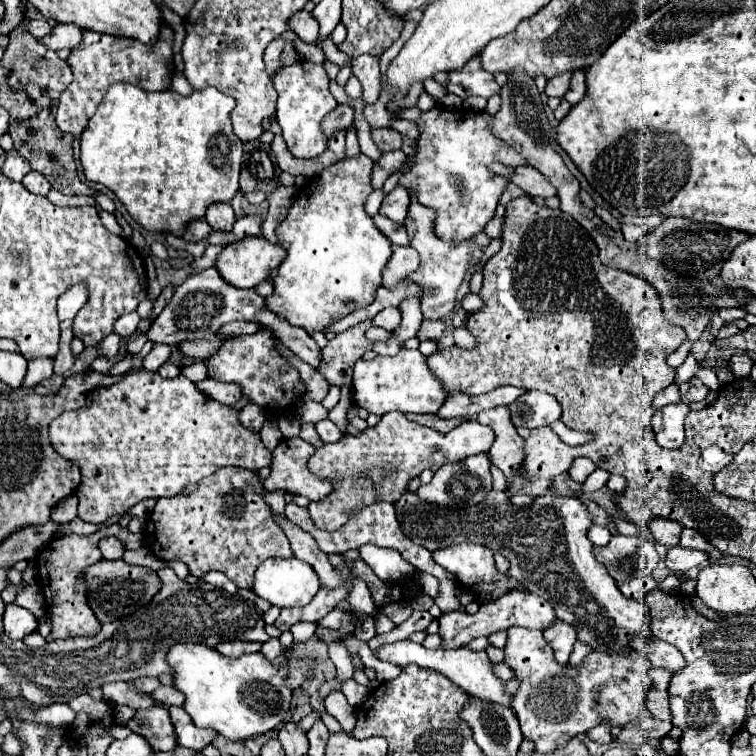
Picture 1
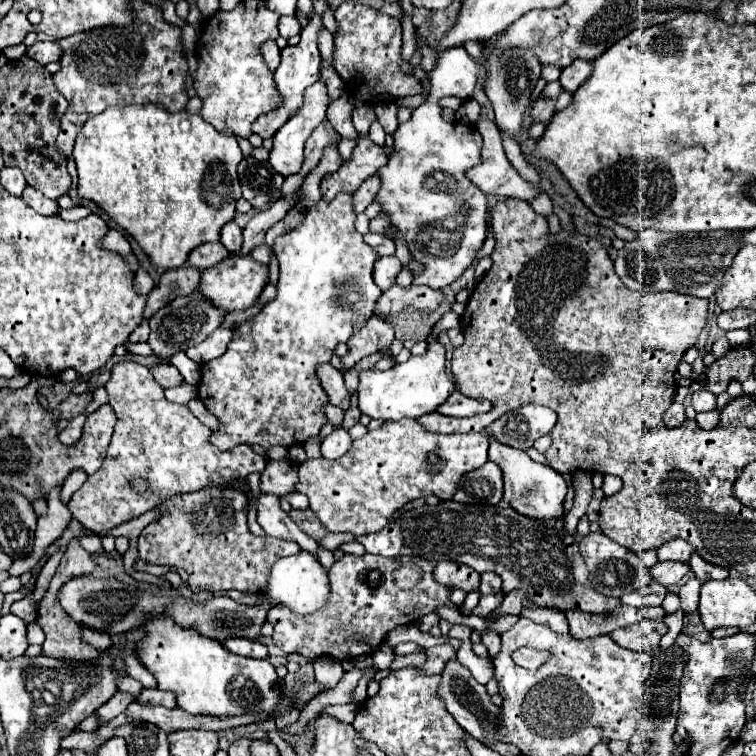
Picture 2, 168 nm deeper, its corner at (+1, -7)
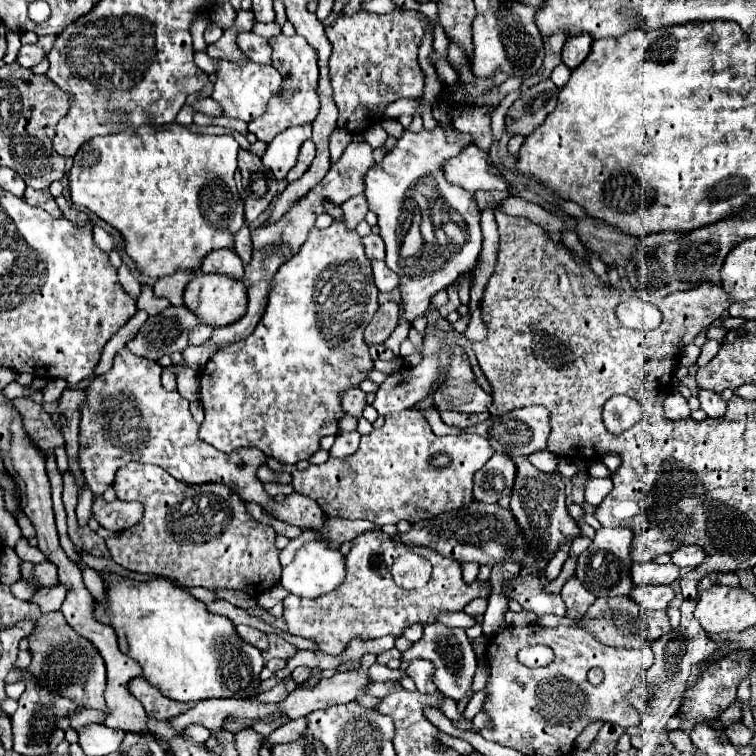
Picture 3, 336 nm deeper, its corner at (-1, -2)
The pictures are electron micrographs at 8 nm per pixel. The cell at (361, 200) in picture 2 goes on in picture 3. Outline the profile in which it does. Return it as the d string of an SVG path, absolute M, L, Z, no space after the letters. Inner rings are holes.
M360 193L352 199L348 199L346 203L342 203L342 211L344 211L344 217L346 217L346 223L350 229L354 229L362 219L364 215L368 213L368 203L366 203L366 195Z

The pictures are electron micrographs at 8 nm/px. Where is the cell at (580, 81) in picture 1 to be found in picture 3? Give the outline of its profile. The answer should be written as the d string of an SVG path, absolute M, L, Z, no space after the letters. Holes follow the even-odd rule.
M580 35L580 37L574 37L572 41L566 41L562 49L562 63L568 69L576 69L588 57L590 45L592 45L592 39L588 35Z

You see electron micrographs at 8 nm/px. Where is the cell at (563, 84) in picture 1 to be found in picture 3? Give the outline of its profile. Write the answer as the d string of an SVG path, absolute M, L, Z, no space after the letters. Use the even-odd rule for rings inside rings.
M546 79L538 85L526 89L520 93L520 97L514 101L514 105L508 109L506 115L506 127L514 135L530 135L536 127L544 123L544 119L556 109L558 99L558 87Z

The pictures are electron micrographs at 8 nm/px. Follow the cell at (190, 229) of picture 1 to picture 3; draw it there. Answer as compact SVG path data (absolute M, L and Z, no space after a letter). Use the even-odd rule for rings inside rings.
M216 249L210 251L202 259L202 273L224 273L230 277L242 277L244 273L244 263L232 249Z

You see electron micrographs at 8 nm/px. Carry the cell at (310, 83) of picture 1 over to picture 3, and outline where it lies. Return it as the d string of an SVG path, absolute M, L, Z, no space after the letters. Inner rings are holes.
M296 125L274 137L262 155L262 163L276 175L276 179L284 179L286 173L296 165L300 147L306 139L310 139L312 125Z

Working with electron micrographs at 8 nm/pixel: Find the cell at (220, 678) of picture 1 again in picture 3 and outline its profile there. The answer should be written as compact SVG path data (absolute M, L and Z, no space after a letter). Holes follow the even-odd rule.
M104 575L104 581L108 585L108 593L106 593L108 599L106 599L106 607L96 605L98 621L114 627L122 653L138 661L142 667L142 675L152 685L160 687L166 697L182 703L202 701L210 697L222 697L222 699L256 697L262 683L260 673L264 669L264 657L256 647L236 637L234 623L228 617L206 611L206 605L202 601L194 599L190 593L182 591L164 577L152 579L148 583L140 583L116 575Z

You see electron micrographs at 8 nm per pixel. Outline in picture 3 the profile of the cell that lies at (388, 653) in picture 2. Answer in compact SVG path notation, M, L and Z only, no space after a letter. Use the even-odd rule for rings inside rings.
M442 623L426 625L424 627L424 637L418 643L414 643L408 651L402 653L402 661L420 659L420 657L430 659L436 665L434 683L444 697L454 699L458 703L470 693L472 679L474 679L474 673L476 673L476 655L472 651L472 645L470 645L464 629L450 629Z

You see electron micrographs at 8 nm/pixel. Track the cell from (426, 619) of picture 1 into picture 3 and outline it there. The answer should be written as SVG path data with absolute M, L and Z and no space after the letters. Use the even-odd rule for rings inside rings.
M440 611L436 621L444 623L446 627L462 627L462 629L466 629L466 627L476 623L474 617L470 617L464 611Z

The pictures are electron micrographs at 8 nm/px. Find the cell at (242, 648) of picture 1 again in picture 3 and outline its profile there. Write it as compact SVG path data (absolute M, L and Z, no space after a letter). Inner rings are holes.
M236 625L236 633L250 645L254 645L256 649L260 651L266 651L268 649L268 639L266 639L266 633L254 629L254 627L248 627L248 625Z

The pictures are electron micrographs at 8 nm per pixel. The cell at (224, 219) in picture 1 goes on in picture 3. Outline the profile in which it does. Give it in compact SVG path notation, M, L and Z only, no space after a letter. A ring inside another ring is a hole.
M244 225L238 233L232 235L234 237L234 251L238 253L238 257L248 263L250 255L252 255L252 241L250 241L250 229Z

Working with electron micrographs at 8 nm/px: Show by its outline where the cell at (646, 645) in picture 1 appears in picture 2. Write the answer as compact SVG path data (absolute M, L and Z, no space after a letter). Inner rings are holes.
M640 620L632 626L624 626L610 632L610 638L622 648L656 656L660 652L660 638L666 632L668 626L664 624L664 620Z

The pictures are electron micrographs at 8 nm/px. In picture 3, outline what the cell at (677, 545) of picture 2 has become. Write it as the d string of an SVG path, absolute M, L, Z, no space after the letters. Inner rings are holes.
M680 545L670 553L670 557L678 567L698 567L704 561L704 553L698 545Z

